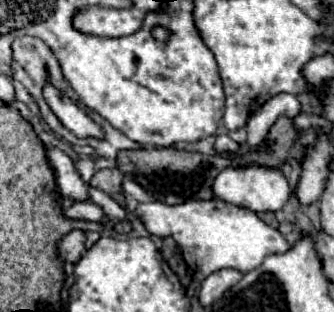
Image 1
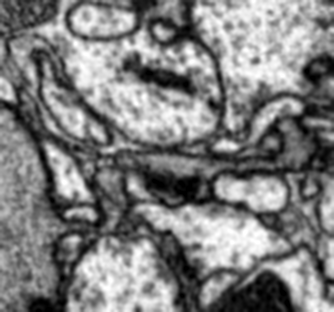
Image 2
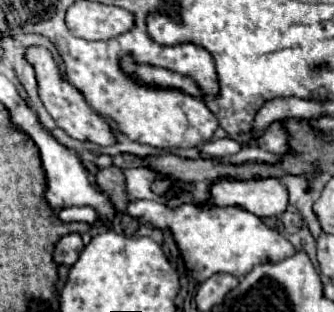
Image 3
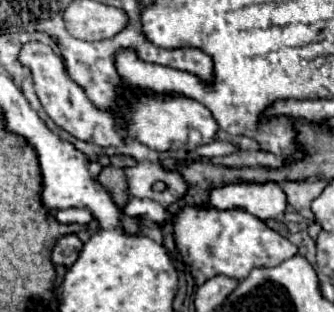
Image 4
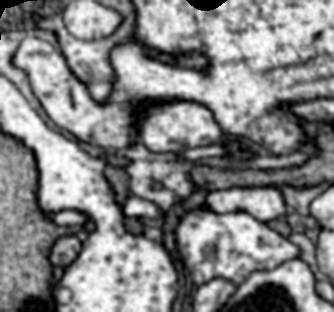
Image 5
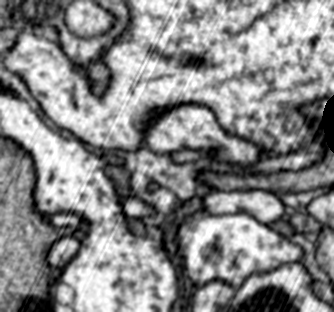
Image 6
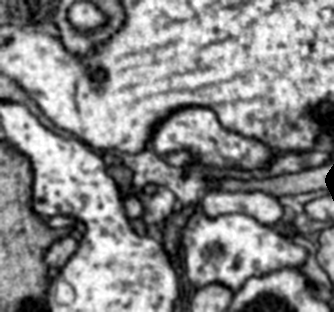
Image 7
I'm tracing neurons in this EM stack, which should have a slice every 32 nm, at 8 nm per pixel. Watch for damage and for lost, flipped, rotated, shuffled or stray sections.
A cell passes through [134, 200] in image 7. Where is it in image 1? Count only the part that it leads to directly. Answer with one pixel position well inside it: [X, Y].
[212, 235]

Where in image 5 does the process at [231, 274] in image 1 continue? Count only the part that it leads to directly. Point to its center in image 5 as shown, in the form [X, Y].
[211, 297]

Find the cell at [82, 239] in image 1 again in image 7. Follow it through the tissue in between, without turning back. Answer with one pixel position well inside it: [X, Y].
[57, 256]

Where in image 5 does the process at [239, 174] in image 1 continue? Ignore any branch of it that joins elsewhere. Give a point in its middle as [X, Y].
[266, 204]

